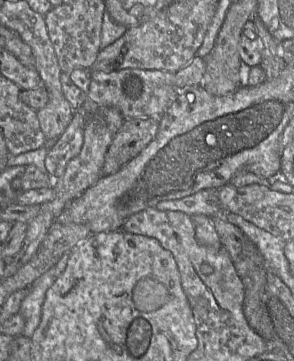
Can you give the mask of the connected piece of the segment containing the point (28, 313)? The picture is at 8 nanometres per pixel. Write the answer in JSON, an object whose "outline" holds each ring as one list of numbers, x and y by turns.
{"outline":[[53,266,39,276,29,287,29,292,22,300,19,311,25,320,23,336,30,339,38,327,41,320,45,294,56,279,55,266]]}

